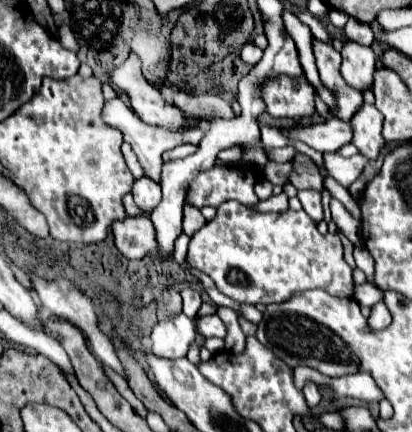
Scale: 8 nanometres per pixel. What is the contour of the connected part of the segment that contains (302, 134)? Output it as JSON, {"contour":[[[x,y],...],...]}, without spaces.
{"contour":[[[328,117],[322,123],[316,123],[310,127],[300,127],[300,129],[280,127],[280,131],[288,137],[308,143],[310,147],[314,147],[320,153],[326,153],[326,151],[336,153],[344,145],[352,143],[352,125],[348,121],[340,121],[336,117]]]}

